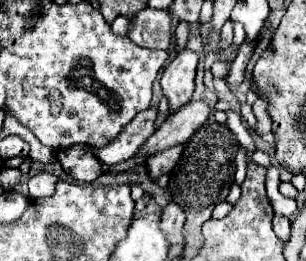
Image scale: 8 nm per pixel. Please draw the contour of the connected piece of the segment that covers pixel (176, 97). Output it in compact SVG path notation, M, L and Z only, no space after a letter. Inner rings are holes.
M181 50L177 54L177 58L163 70L161 86L163 86L163 94L169 98L169 106L173 110L187 104L193 96L197 60L199 60L199 56L193 50Z

